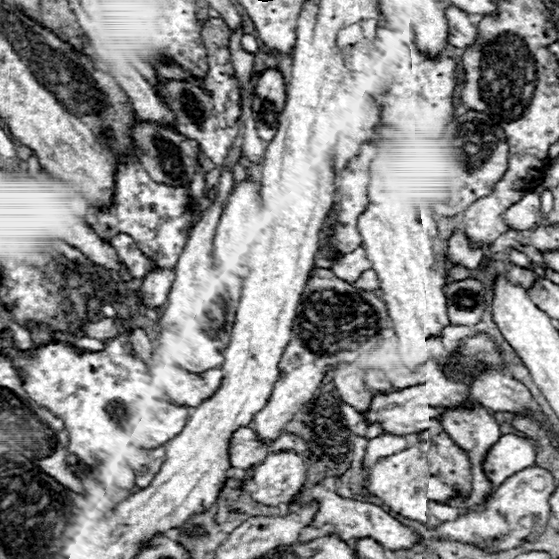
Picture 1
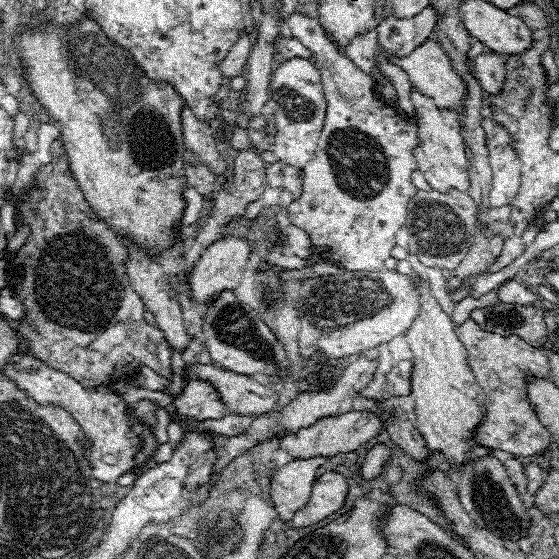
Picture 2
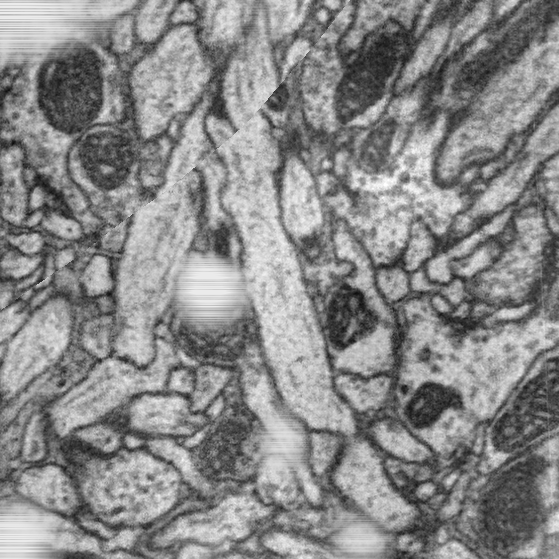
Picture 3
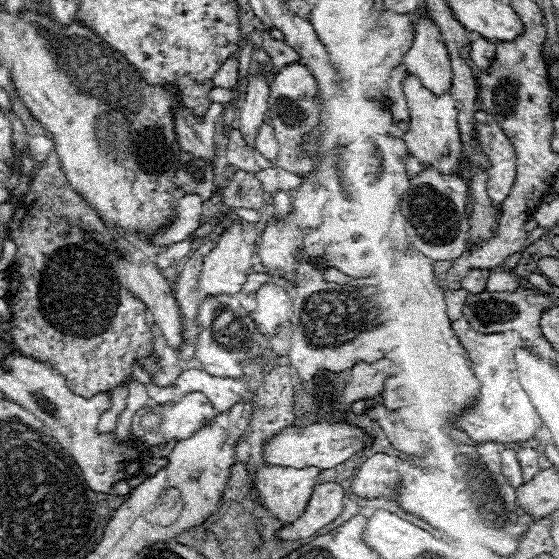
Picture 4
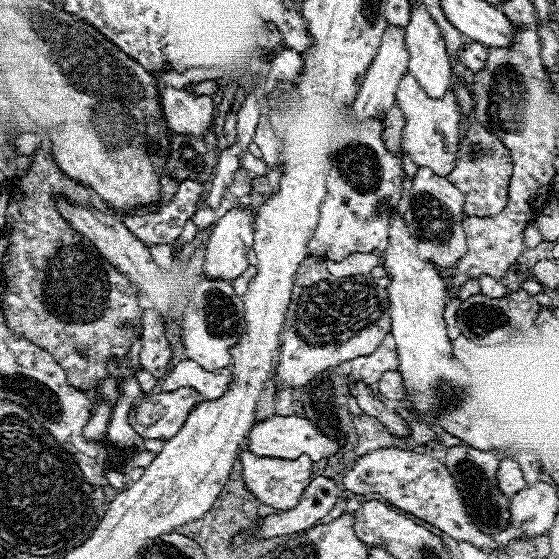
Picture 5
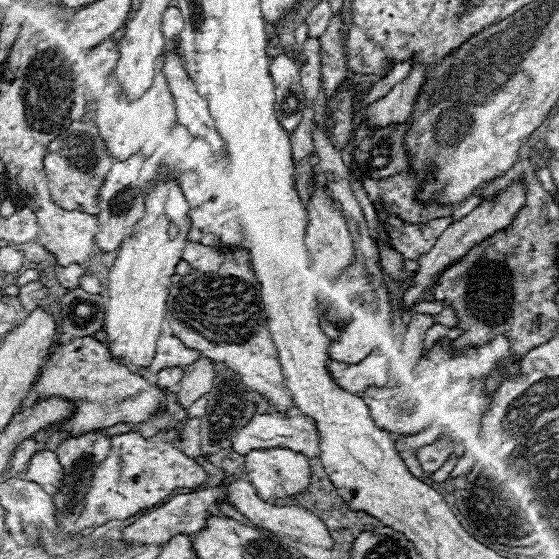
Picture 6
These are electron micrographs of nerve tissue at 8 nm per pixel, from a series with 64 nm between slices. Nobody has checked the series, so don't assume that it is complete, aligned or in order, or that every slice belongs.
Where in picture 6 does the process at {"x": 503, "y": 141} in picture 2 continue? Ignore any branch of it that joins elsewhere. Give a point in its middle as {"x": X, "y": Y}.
{"x": 75, "y": 164}

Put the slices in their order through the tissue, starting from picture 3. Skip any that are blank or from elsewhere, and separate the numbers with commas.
3, 1, 6, 5, 4, 2

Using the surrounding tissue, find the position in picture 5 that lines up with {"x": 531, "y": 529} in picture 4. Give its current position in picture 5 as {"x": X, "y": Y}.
{"x": 533, "y": 538}

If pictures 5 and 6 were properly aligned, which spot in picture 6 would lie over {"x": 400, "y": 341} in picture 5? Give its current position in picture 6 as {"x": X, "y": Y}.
{"x": 151, "y": 334}

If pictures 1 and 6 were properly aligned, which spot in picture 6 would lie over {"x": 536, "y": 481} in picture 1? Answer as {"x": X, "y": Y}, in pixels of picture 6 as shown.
{"x": 21, "y": 494}

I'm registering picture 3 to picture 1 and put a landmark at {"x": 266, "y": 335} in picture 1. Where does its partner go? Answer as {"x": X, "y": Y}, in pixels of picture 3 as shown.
{"x": 286, "y": 342}

